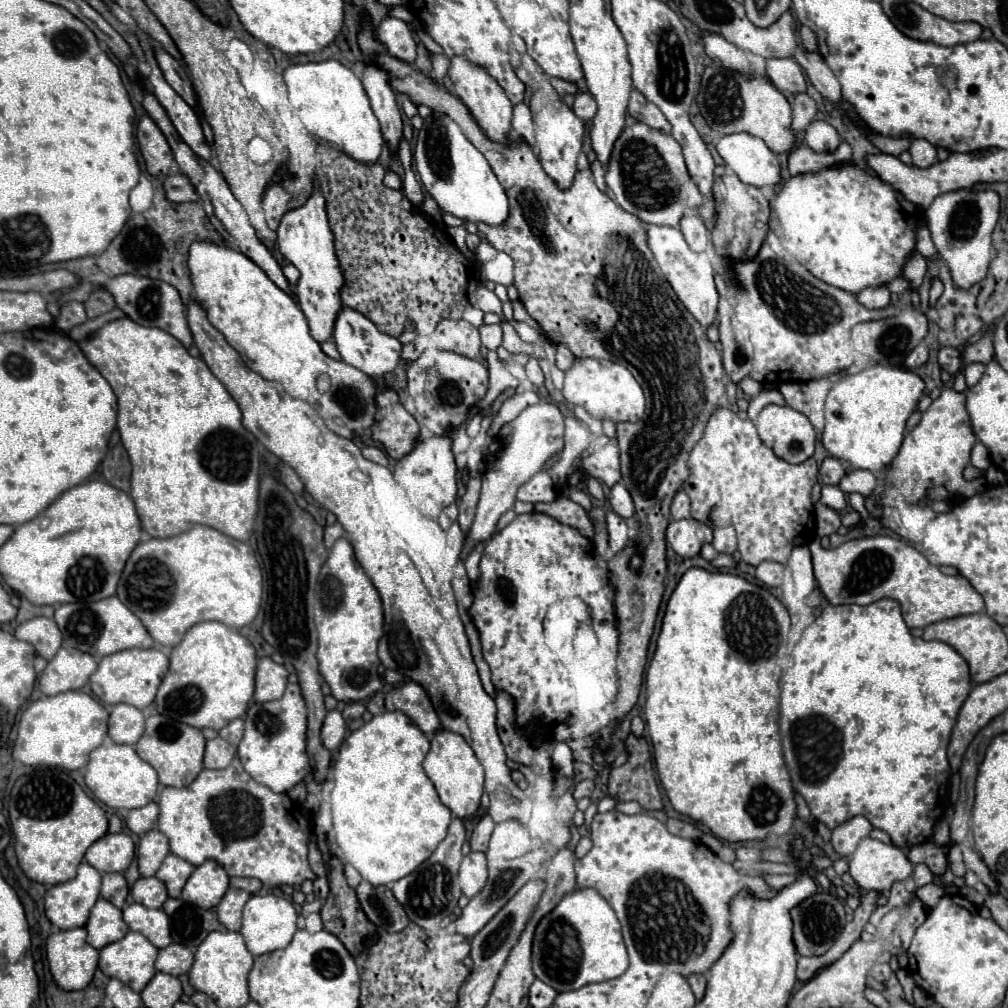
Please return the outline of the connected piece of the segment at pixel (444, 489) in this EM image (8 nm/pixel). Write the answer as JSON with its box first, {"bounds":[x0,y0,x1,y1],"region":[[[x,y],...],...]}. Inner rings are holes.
{"bounds":[394,428,458,518],"region":[[[448,428],[444,434],[437,436],[428,429],[422,429],[416,448],[406,454],[394,466],[394,480],[404,488],[410,500],[416,500],[420,512],[428,518],[438,518],[438,514],[456,500],[458,484],[456,484],[456,462],[452,452],[452,436]]]}

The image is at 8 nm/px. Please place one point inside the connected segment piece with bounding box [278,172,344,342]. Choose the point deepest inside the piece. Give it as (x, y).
(304, 237)

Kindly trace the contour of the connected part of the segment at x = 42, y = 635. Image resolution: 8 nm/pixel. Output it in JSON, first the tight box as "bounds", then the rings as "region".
{"bounds":[14,618,62,660],"region":[[[32,618],[24,624],[20,624],[16,628],[14,636],[18,640],[30,642],[34,646],[34,650],[46,660],[50,660],[62,644],[60,630],[56,628],[56,622],[50,618]]]}

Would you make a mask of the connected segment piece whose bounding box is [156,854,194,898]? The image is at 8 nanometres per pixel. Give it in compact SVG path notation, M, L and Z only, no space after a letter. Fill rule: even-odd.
M168 854L160 866L160 870L156 872L156 876L166 884L168 888L168 894L172 898L180 898L180 892L188 880L188 876L192 874L194 866L188 864L186 860L174 856L174 854Z

